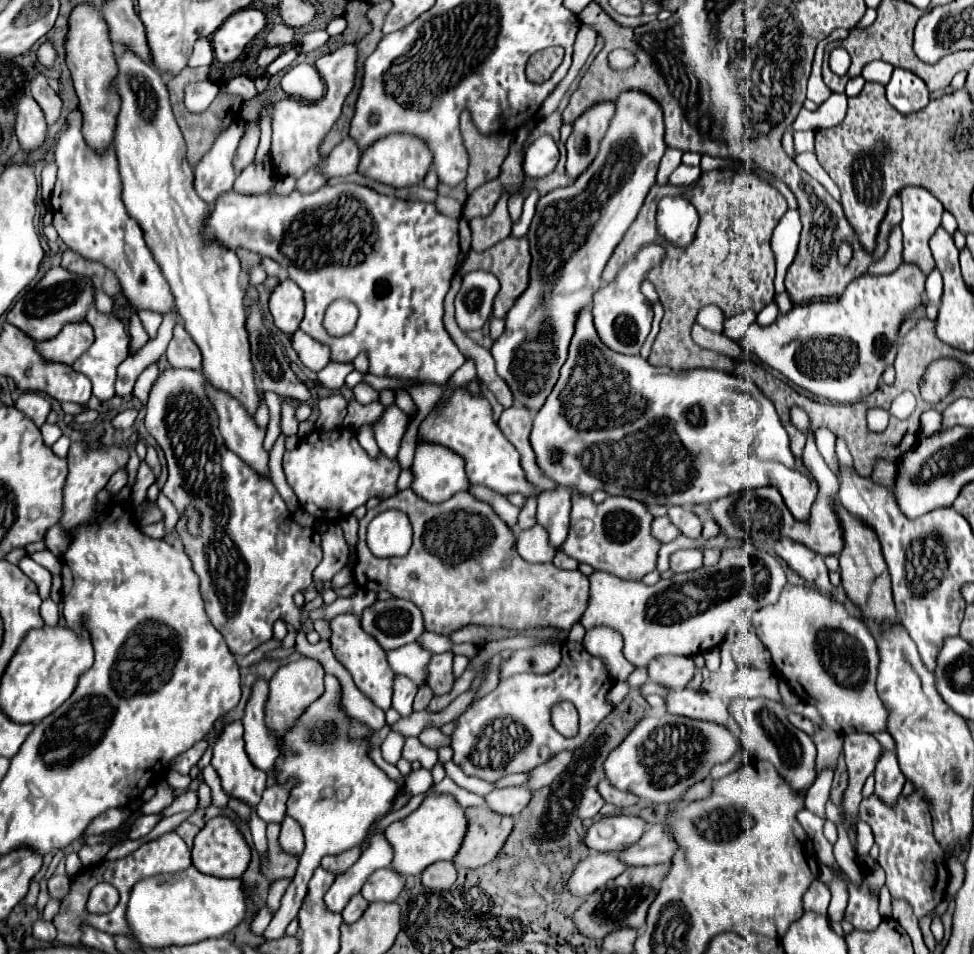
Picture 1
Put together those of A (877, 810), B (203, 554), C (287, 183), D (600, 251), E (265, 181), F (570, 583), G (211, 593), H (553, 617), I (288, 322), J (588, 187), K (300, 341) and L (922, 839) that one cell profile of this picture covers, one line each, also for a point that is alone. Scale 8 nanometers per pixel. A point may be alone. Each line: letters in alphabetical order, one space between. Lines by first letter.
A L
B G
C
D J
E
F H
I
K

